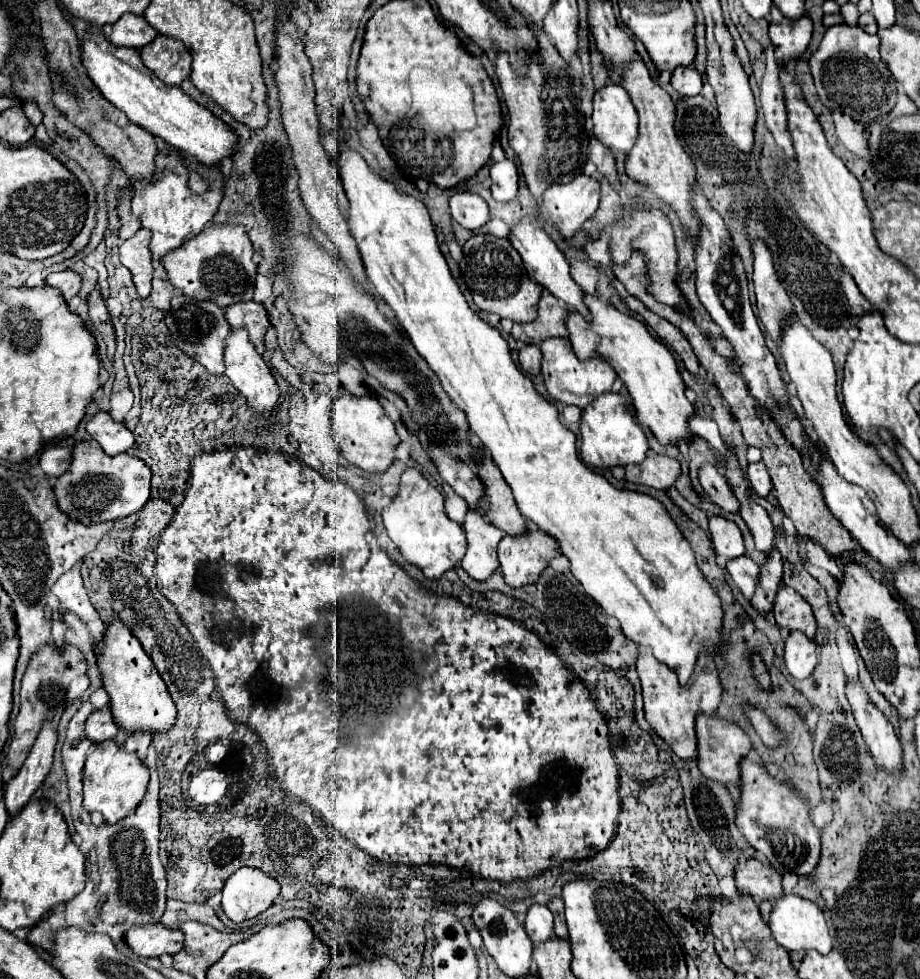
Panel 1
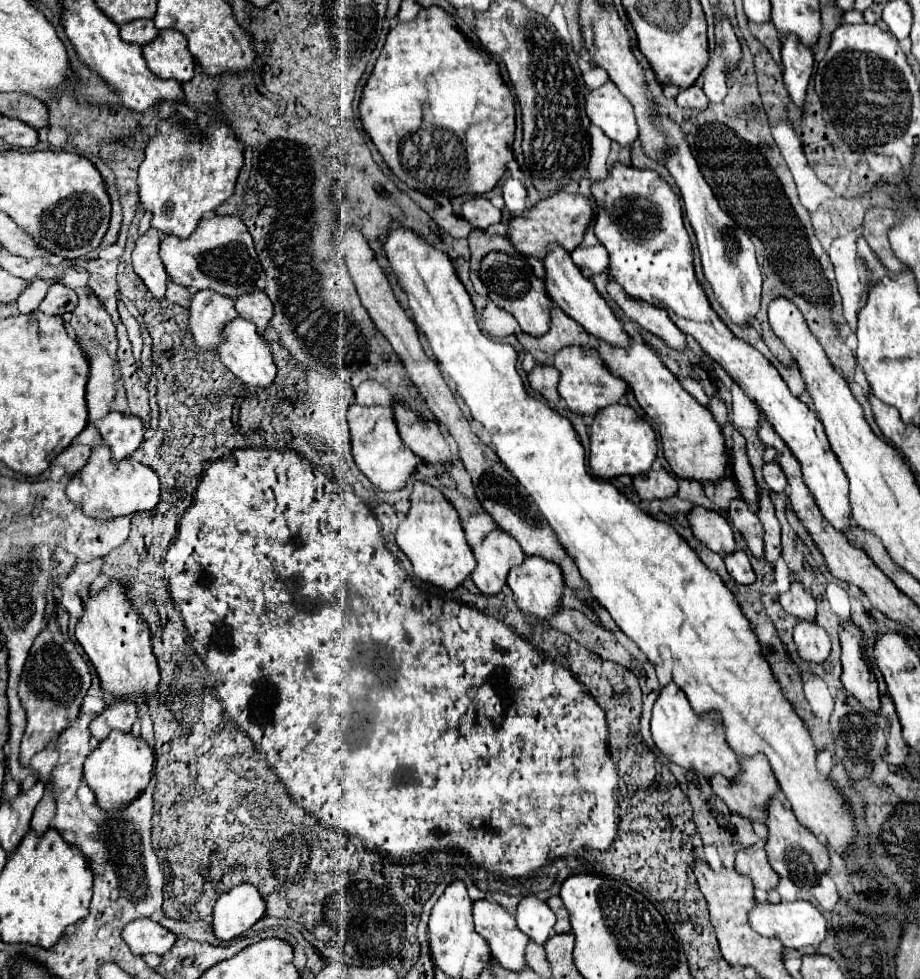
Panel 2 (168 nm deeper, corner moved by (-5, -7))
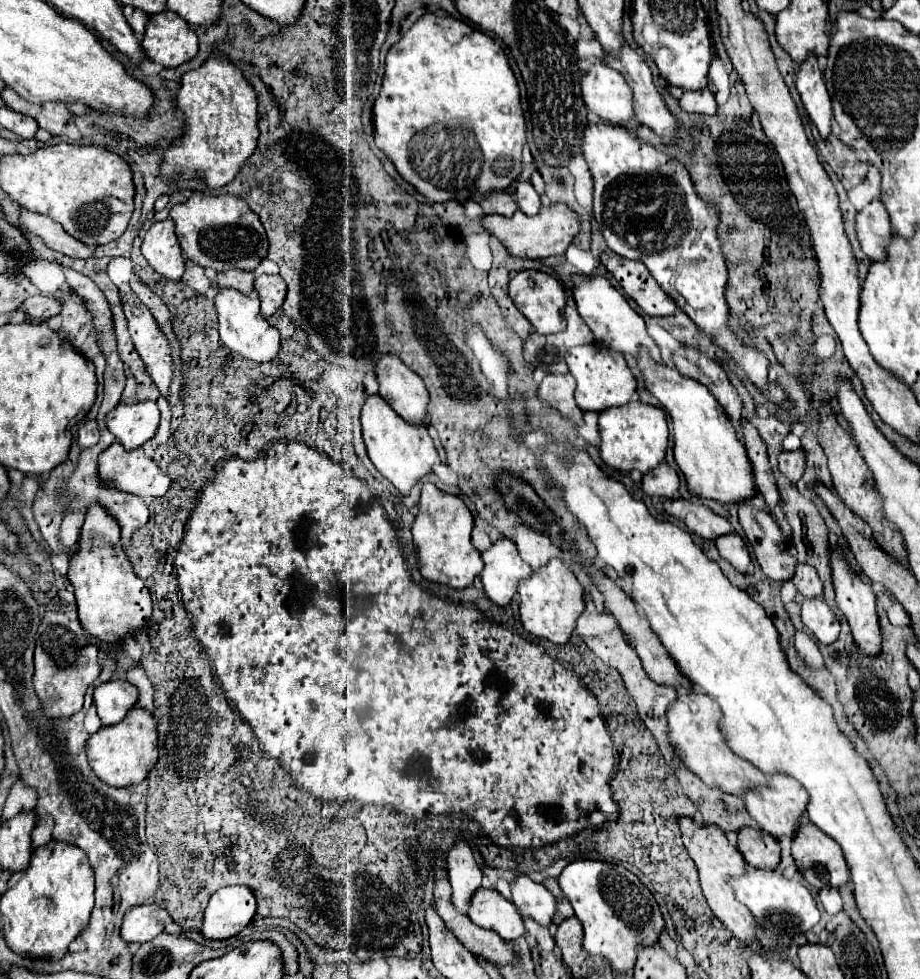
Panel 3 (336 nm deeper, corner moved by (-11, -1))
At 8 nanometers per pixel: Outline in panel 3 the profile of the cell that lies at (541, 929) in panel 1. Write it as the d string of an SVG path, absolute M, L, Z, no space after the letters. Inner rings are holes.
M517 877L511 885L513 905L525 919L535 919L541 927L549 927L553 915L557 913L555 897L539 883L529 877Z

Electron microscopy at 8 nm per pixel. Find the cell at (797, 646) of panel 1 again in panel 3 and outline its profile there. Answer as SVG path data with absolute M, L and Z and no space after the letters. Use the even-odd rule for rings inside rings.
M805 599L801 609L803 625L817 637L819 643L831 645L839 637L839 621L823 599Z

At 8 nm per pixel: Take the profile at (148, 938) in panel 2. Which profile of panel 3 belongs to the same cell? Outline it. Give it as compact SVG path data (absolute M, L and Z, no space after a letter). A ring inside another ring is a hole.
M145 903L125 913L121 937L129 943L147 943L157 935L161 935L171 923L173 919L163 907L155 903Z

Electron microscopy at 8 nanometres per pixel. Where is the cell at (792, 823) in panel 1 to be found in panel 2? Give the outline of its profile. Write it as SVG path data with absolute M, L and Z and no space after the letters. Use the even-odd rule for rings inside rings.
M773 799L767 809L767 829L769 829L769 841L767 841L767 859L777 875L791 879L797 887L815 887L829 871L829 853L827 847L807 829L803 827L793 811L787 811L779 799Z

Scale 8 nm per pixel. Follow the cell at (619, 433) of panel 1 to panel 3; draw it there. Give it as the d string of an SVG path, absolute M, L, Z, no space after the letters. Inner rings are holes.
M639 401L621 407L609 407L599 413L599 433L601 433L601 447L599 447L601 459L611 469L617 471L637 469L641 473L647 473L665 459L669 429L665 413L659 407L643 405Z

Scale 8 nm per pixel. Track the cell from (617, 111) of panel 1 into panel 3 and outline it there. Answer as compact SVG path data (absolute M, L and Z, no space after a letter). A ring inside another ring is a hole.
M593 65L581 79L583 101L589 111L613 125L627 125L635 117L633 91L625 77L607 65Z

